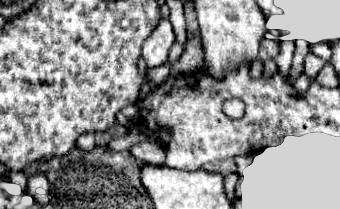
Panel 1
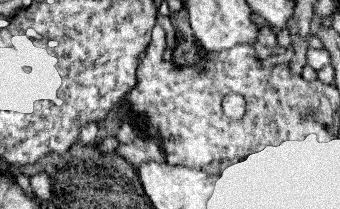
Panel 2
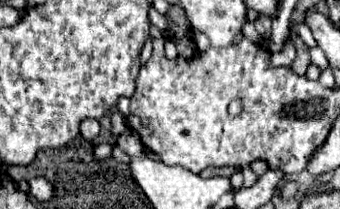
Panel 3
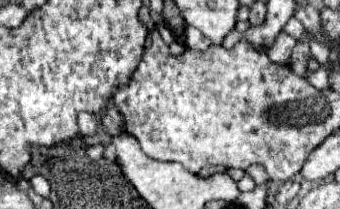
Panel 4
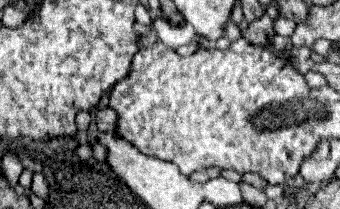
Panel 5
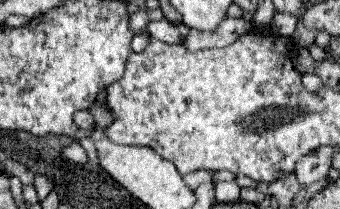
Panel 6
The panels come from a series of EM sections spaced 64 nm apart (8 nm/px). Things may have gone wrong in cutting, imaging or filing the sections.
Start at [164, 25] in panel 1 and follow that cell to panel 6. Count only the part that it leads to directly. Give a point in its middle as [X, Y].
[242, 108]

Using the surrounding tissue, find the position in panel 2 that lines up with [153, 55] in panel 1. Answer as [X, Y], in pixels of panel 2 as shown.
[152, 50]

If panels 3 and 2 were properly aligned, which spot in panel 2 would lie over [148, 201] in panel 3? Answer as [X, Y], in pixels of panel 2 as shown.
[149, 204]

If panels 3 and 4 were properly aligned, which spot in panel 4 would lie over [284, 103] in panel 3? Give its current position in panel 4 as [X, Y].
[283, 104]

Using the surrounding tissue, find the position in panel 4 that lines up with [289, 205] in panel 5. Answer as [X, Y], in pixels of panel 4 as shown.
[286, 204]

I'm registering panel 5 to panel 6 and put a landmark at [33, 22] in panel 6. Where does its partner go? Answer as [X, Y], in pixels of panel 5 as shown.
[31, 22]

